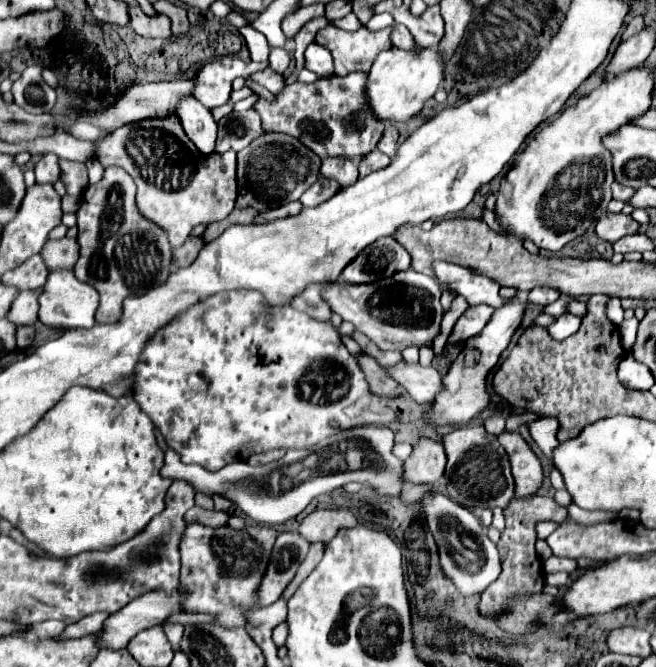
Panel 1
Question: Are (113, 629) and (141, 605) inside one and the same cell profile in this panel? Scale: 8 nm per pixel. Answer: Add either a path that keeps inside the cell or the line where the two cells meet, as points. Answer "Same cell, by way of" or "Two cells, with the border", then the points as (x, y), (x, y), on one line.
Same cell, by way of (126, 618)

